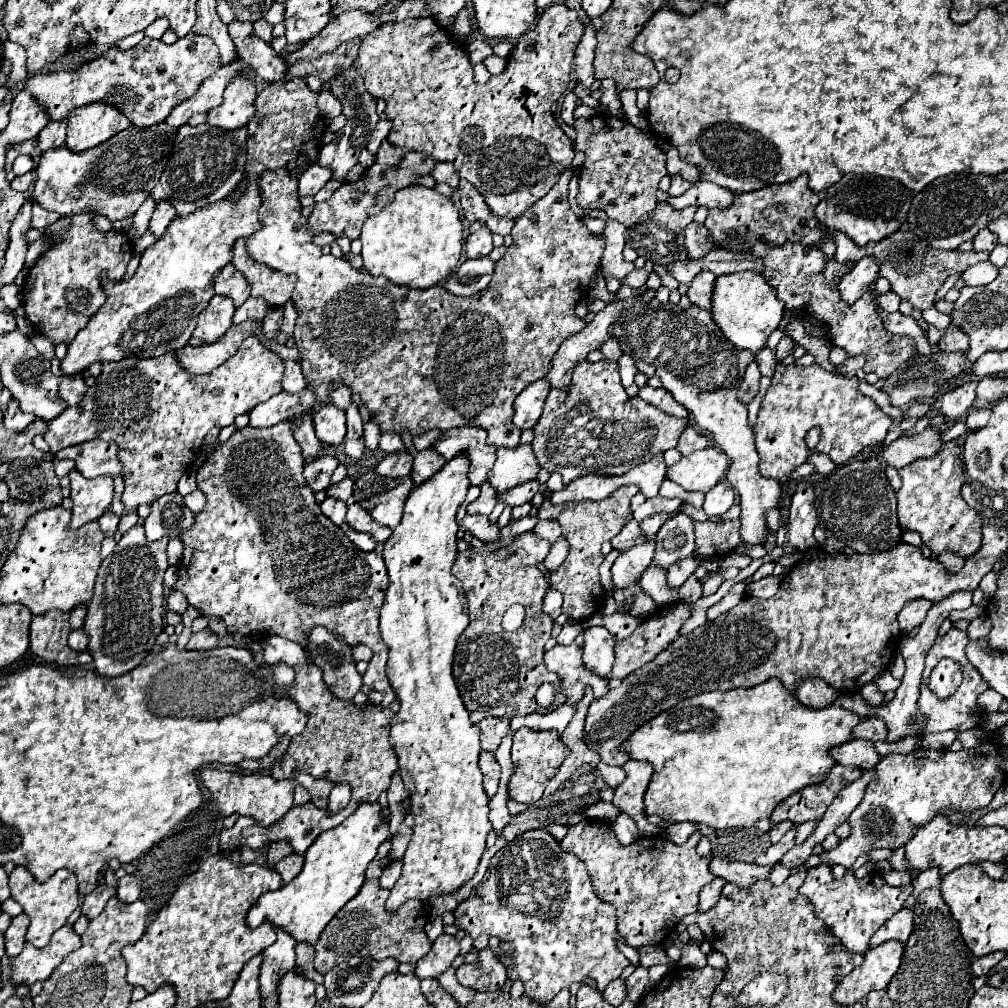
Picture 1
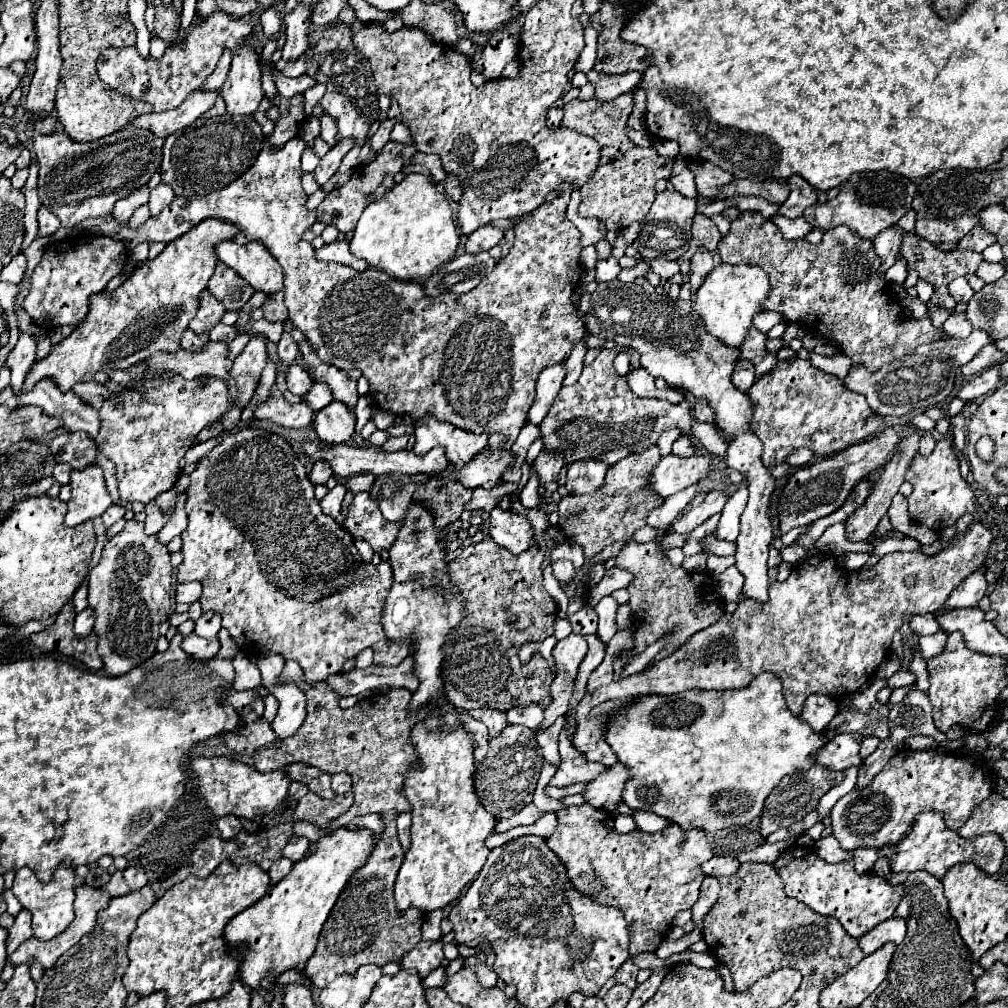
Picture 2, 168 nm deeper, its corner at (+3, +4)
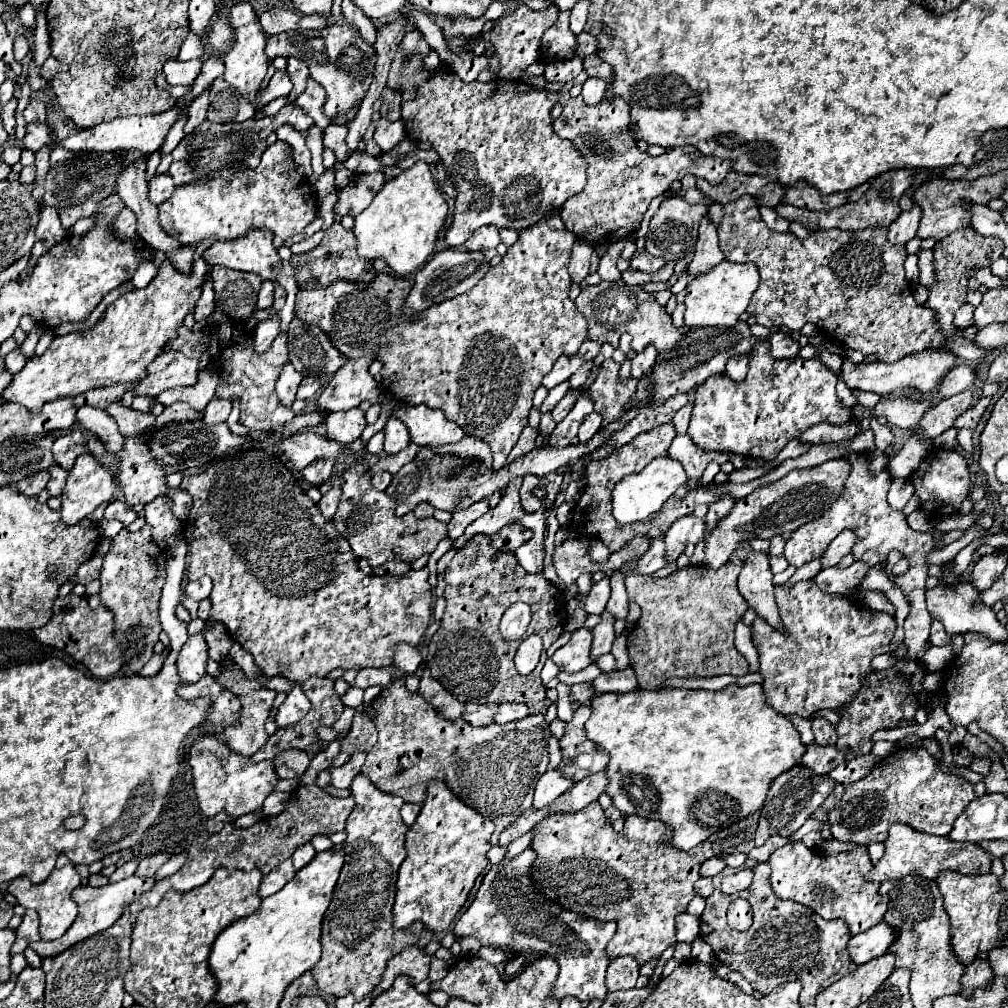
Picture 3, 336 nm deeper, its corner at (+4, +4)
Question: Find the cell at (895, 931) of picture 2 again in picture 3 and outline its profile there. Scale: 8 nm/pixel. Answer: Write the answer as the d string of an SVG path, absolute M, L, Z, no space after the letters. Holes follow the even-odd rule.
M881 922L873 926L869 932L861 932L849 940L849 954L855 964L865 964L881 954L885 954L891 944L897 940L897 932L887 924Z

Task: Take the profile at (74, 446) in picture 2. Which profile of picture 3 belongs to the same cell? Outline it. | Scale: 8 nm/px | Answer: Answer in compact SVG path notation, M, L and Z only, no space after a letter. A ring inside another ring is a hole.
M73 428L71 432L59 436L53 442L53 458L55 458L55 462L63 470L71 470L73 464L75 464L75 458L87 452L85 442L87 442L87 438L79 428Z

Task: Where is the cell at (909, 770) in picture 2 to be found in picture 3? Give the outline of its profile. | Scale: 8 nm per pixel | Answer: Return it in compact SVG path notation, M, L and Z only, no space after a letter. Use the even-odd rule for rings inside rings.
M901 746L887 758L879 760L863 780L845 786L841 802L829 812L829 826L835 840L861 846L885 842L893 822L909 824L927 834L947 836L957 816L975 798L975 784L961 776L945 774L923 746Z

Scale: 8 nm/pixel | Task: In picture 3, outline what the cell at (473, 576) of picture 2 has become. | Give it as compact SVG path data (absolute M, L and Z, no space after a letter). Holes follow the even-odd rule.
M477 534L467 542L449 562L443 572L445 578L445 616L441 628L429 642L427 666L431 676L457 700L475 704L503 704L523 702L529 708L545 700L545 686L539 678L539 668L521 676L515 672L513 656L517 642L507 642L499 636L497 618L513 602L527 602L531 606L533 632L539 636L559 636L565 626L565 606L561 590L547 582L543 574L529 574L517 566L511 552L497 552L489 536Z

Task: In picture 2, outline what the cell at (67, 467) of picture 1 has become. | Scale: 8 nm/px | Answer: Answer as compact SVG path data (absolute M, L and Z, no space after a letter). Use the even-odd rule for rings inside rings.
M60 462L60 464L56 464L56 468L54 468L54 472L52 472L52 476L56 478L56 482L58 484L68 484L68 480L70 480L70 466L68 464L64 464L64 462Z

